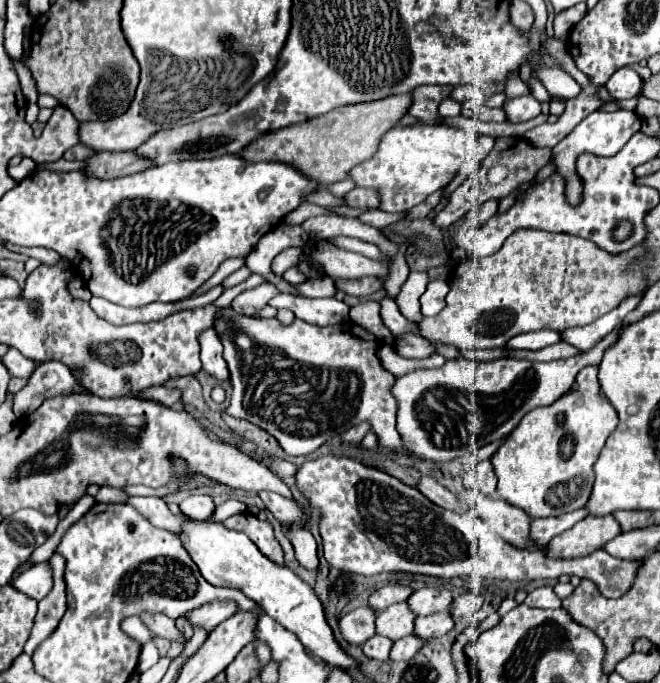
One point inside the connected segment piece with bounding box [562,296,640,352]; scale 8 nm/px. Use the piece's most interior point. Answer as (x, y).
(586, 338)

